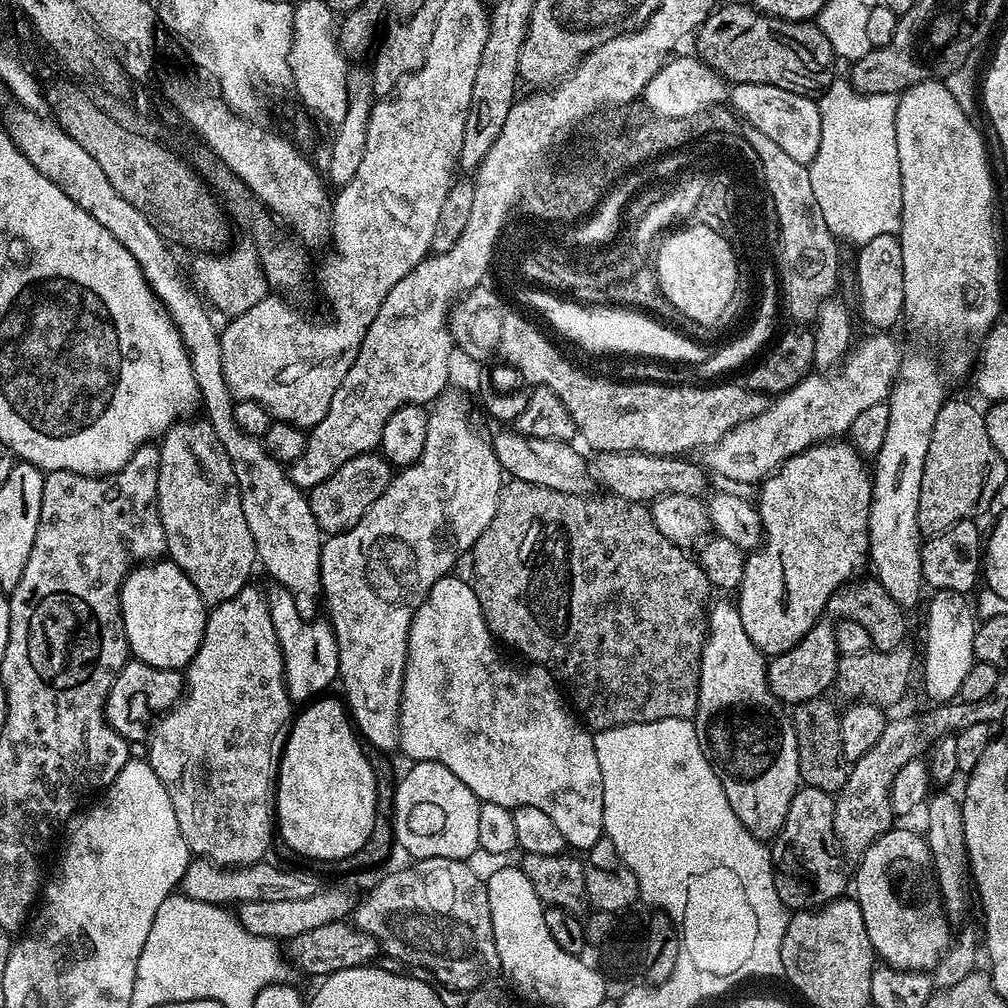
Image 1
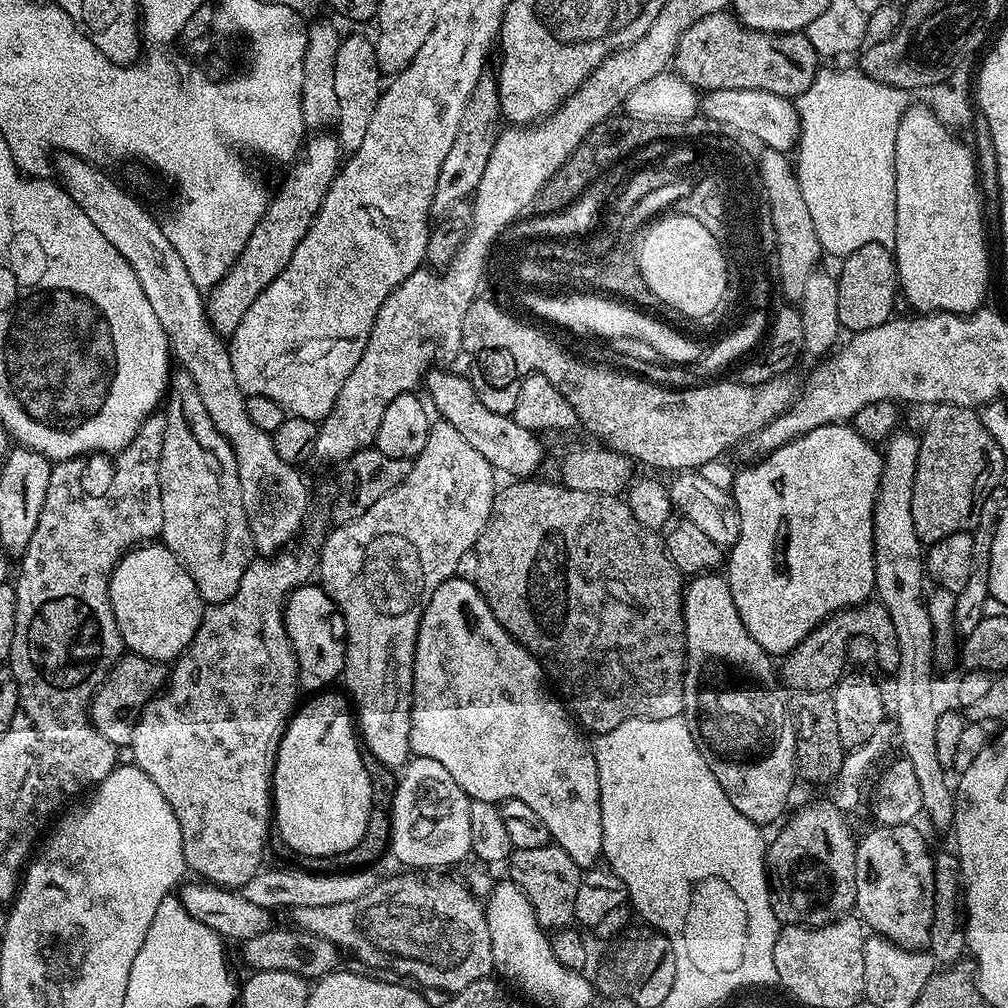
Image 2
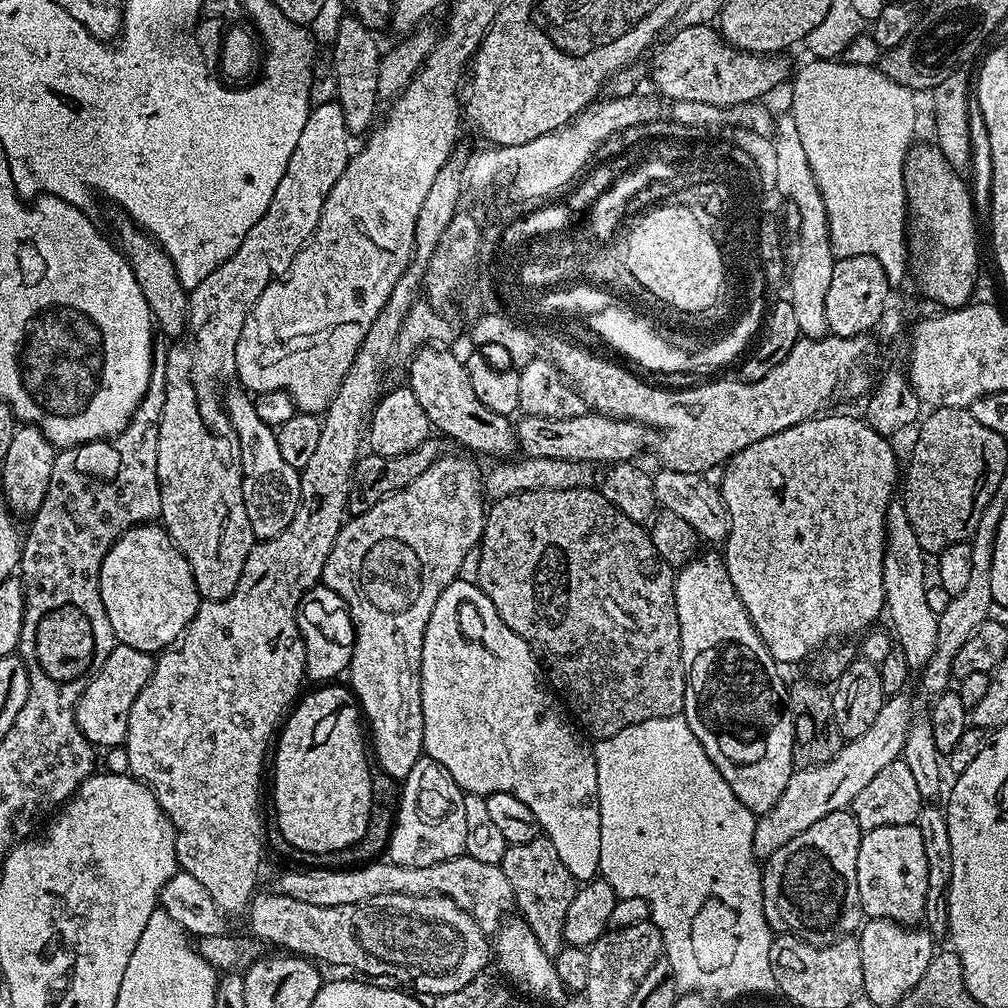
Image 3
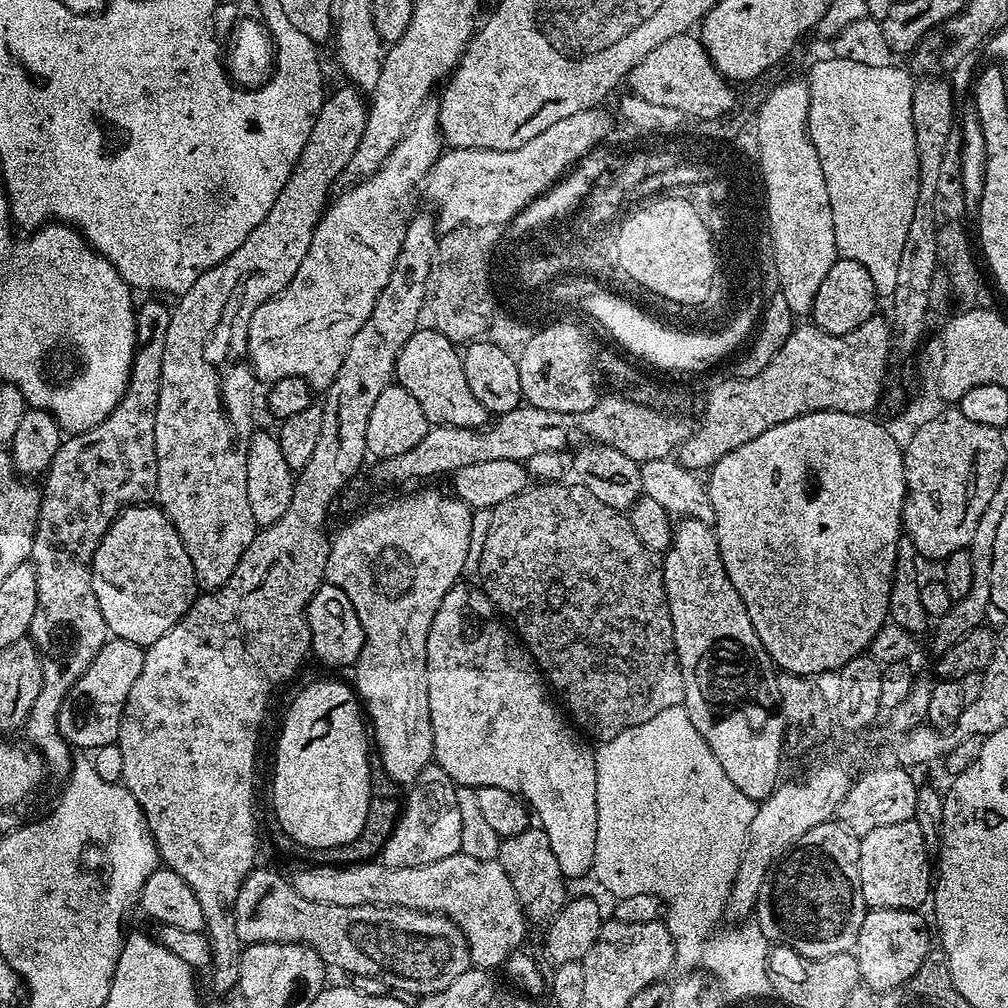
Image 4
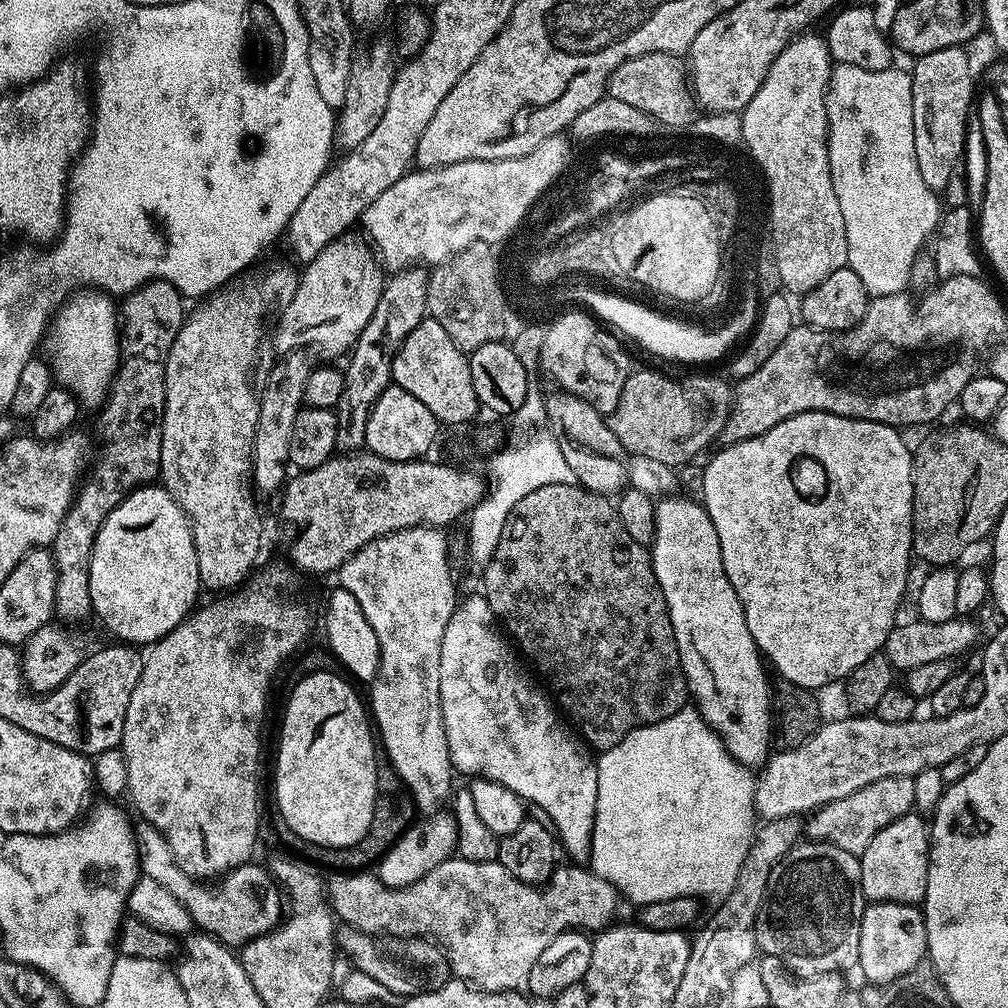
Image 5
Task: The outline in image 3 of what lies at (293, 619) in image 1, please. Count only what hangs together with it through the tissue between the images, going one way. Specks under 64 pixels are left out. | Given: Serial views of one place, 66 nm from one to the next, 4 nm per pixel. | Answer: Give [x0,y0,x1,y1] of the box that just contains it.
[296,582,356,682]

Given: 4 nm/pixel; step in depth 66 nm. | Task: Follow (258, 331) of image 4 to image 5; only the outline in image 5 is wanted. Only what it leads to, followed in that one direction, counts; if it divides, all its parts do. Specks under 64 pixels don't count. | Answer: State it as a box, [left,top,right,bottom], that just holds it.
[276,234,386,362]

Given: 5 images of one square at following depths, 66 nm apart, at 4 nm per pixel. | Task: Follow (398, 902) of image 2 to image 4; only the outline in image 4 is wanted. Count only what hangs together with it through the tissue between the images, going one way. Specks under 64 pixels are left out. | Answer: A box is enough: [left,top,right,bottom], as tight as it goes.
[232,866,472,998]

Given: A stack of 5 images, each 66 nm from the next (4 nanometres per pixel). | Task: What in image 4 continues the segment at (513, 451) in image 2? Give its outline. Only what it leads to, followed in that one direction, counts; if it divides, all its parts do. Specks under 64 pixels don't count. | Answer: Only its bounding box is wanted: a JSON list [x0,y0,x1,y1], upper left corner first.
[395,326,490,428]

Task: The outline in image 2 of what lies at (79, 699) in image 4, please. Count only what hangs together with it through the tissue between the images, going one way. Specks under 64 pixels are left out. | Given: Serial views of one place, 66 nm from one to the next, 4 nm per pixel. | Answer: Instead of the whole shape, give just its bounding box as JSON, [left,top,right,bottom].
[90,654,170,746]

